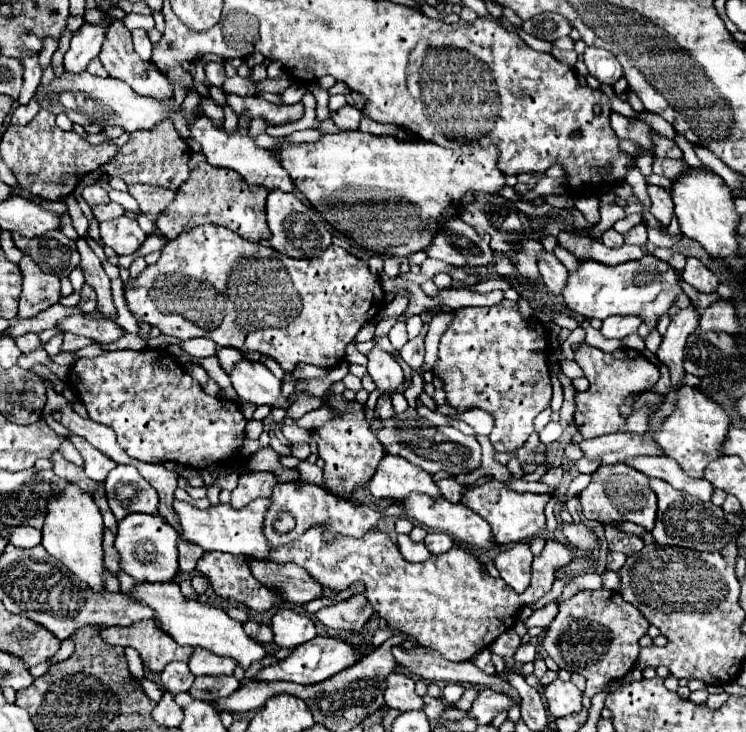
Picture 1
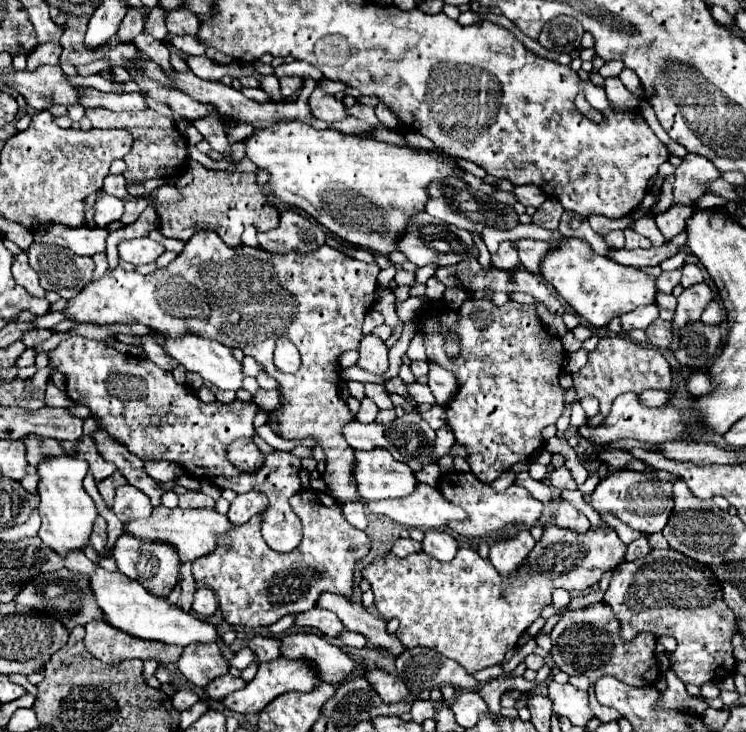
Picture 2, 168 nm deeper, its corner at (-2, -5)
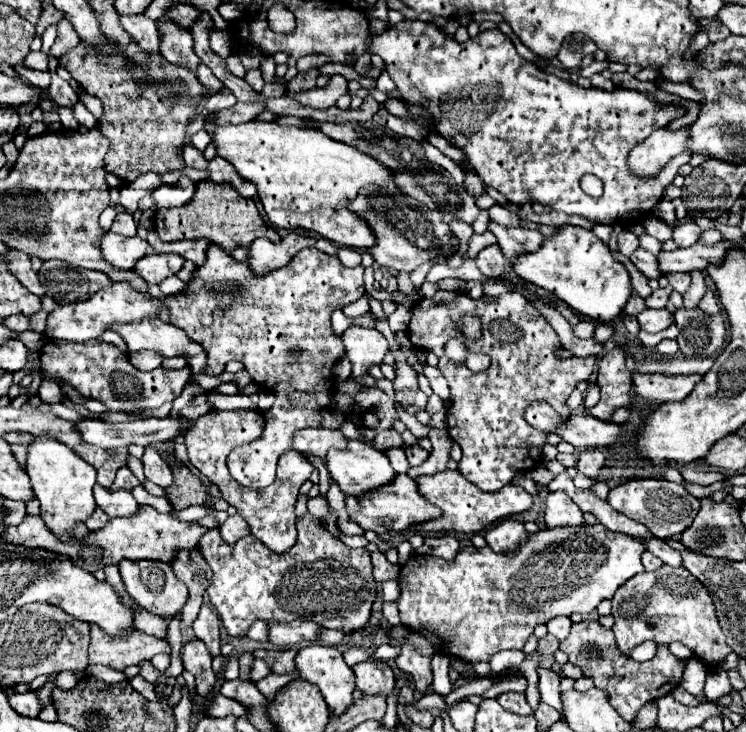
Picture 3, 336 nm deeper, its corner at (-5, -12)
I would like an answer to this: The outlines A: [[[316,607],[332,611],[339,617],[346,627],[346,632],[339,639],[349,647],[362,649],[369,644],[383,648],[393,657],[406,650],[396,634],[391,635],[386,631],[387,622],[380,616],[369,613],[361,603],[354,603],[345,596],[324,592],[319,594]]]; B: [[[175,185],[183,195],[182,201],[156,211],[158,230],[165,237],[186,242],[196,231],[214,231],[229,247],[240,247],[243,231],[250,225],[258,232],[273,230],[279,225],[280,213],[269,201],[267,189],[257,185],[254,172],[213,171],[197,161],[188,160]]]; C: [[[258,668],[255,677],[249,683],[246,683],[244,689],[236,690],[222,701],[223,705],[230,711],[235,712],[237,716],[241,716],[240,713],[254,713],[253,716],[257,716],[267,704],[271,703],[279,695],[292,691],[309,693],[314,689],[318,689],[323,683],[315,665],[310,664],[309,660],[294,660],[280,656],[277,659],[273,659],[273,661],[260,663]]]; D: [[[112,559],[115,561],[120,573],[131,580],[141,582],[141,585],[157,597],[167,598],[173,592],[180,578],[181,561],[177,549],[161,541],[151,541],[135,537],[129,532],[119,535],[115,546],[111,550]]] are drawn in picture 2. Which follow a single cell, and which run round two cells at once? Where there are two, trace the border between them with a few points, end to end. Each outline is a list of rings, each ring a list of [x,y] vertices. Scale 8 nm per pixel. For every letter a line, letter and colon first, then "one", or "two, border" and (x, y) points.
A: two, border (346, 630), (361, 633), (368, 643)
B: one
C: one
D: one

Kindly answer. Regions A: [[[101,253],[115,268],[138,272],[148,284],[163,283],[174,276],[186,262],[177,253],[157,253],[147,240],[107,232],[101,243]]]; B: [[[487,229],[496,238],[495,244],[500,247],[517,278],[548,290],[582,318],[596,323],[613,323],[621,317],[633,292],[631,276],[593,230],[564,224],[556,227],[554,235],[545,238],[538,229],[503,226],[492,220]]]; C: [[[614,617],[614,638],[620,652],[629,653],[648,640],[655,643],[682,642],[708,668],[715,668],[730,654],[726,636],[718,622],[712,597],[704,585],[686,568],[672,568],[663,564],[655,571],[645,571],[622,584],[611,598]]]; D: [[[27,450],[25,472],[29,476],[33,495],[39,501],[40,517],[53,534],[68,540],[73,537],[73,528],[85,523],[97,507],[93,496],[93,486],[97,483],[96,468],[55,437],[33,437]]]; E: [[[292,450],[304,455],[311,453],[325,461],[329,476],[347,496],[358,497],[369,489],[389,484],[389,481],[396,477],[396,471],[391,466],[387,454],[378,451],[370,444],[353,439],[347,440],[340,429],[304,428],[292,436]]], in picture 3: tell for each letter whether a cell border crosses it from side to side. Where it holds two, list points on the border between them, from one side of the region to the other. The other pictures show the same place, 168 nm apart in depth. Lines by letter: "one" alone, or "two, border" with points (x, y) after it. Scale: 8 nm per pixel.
A: two, border (156, 253), (141, 258), (134, 265), (135, 268)
B: two, border (544, 237), (537, 250), (524, 252), (510, 263)
C: one
D: one
E: two, border (347, 440), (343, 446), (331, 446), (324, 453), (325, 460)

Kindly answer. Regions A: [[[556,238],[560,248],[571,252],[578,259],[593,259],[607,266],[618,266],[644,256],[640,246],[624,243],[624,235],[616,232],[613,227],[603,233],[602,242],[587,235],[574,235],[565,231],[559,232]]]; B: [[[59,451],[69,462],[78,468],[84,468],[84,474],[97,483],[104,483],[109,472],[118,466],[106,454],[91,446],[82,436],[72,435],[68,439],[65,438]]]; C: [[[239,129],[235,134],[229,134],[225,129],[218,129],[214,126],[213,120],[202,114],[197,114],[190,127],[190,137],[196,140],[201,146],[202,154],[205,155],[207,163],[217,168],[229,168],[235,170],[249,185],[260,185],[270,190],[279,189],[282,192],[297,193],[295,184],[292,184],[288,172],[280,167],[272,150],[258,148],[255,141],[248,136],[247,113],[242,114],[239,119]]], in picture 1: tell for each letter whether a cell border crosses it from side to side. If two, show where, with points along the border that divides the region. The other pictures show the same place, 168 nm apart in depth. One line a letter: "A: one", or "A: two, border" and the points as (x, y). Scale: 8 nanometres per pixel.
A: two, border (623, 242), (618, 247), (609, 247), (601, 243)
B: two, border (69, 439), (82, 457), (84, 467)
C: one

